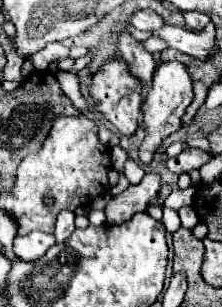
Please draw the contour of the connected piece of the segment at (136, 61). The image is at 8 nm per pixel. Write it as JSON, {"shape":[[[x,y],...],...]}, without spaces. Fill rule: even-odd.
{"shape":[[[119,30],[119,40],[117,40],[117,48],[121,52],[121,56],[127,60],[129,70],[141,78],[143,82],[143,94],[147,94],[149,90],[149,82],[153,78],[155,72],[155,60],[151,56],[151,52],[147,52],[143,48],[143,42],[135,40],[131,34],[127,34],[125,30]]]}

